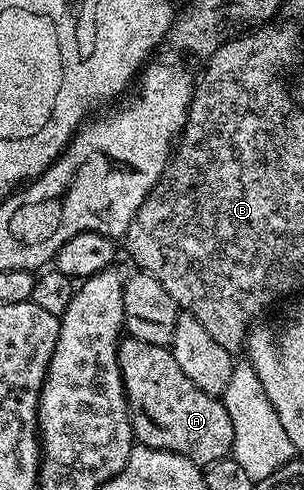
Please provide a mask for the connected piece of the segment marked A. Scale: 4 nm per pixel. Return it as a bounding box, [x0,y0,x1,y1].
[115,338,235,466]

